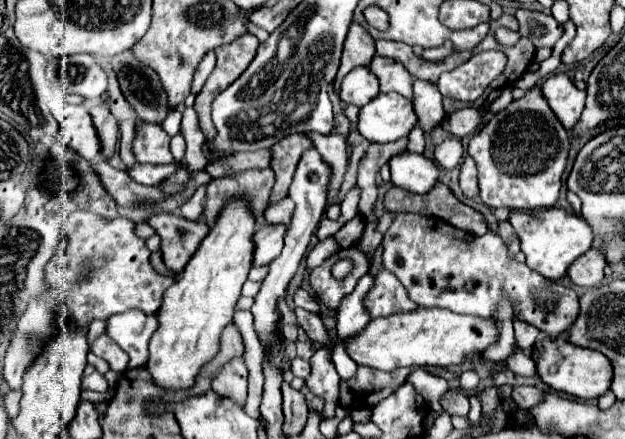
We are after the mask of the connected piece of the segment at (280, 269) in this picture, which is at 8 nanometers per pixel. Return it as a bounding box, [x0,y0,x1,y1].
[250,150,330,368]

